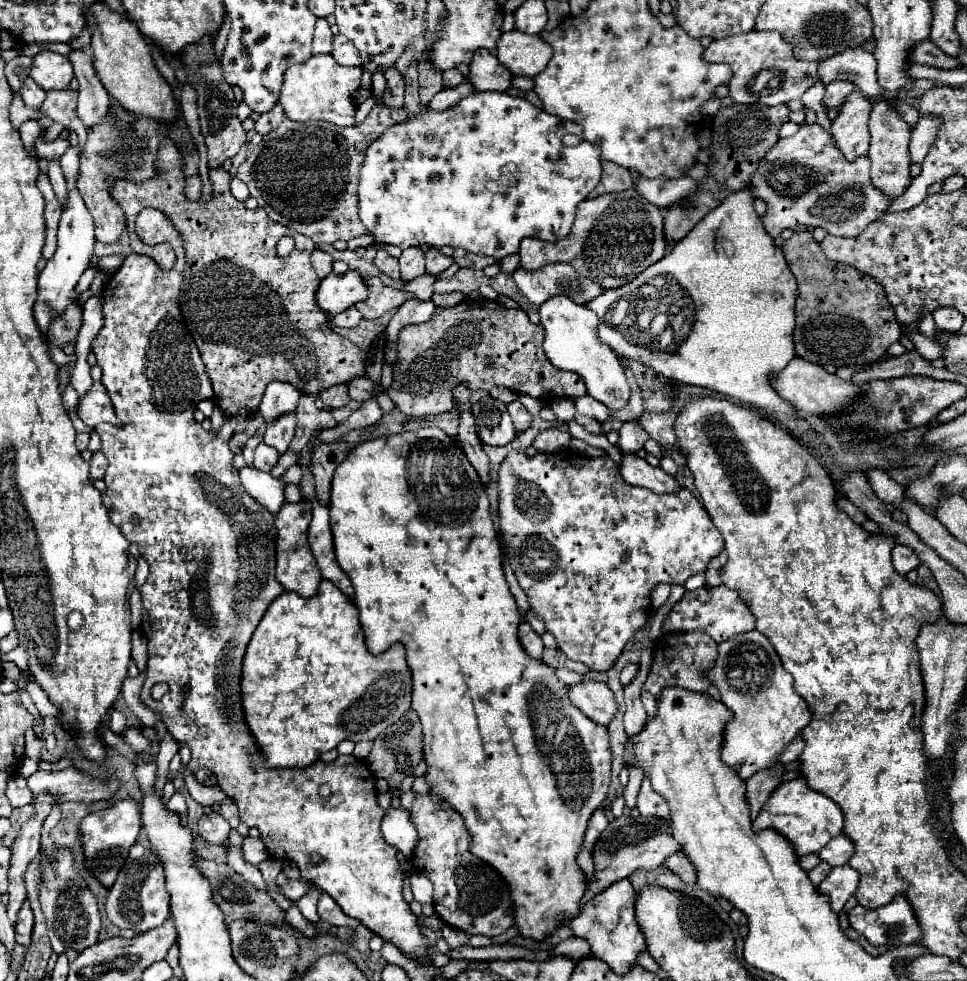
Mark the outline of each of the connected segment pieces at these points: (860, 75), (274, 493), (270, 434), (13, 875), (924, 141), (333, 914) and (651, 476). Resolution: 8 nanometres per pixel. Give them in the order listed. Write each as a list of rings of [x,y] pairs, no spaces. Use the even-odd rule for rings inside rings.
[[[846,48],[818,64],[818,76],[824,84],[832,80],[852,80],[866,96],[880,96],[876,80],[876,58],[866,48]]]
[[[246,466],[240,470],[240,482],[246,492],[258,504],[262,504],[262,508],[268,508],[268,512],[276,514],[280,504],[284,504],[284,484],[280,484],[280,480],[272,474],[260,472],[254,466]]]
[[[296,412],[282,414],[266,426],[264,442],[268,446],[274,446],[280,454],[284,454],[294,438],[294,428],[296,428]]]
[[[44,796],[40,800],[34,800],[36,806],[36,816],[32,820],[28,820],[24,824],[24,828],[20,830],[20,834],[16,836],[16,840],[12,842],[12,858],[10,858],[10,870],[8,870],[8,918],[12,922],[12,926],[18,920],[18,912],[22,902],[26,900],[26,884],[24,884],[24,872],[28,868],[28,864],[36,858],[38,848],[40,848],[40,828],[46,820],[46,816],[52,810],[52,796]]]
[[[924,114],[918,118],[916,128],[912,130],[912,140],[910,140],[910,158],[912,162],[922,162],[936,140],[936,132],[940,130],[940,114]]]
[[[322,892],[320,900],[318,900],[318,916],[320,916],[320,920],[324,920],[330,926],[358,926],[360,924],[358,920],[344,914],[342,908],[326,892]]]
[[[624,454],[620,472],[628,484],[648,488],[654,494],[676,494],[680,490],[680,484],[676,478],[668,476],[660,468],[650,466],[646,460],[638,458],[636,454]]]

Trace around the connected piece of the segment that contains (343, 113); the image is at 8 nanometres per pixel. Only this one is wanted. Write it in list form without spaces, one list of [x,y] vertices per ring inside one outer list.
[[[316,54],[302,64],[294,64],[284,74],[284,84],[280,90],[280,104],[288,118],[292,120],[328,120],[336,126],[354,124],[354,92],[360,88],[362,68],[340,66],[330,54]]]

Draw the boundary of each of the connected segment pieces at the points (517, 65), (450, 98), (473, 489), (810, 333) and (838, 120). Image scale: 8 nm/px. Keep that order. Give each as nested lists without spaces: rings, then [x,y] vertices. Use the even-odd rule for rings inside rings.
[[[512,30],[500,36],[496,58],[512,72],[512,76],[534,78],[550,62],[552,46],[540,36],[528,36],[524,32]]]
[[[464,82],[464,84],[460,84],[460,86],[456,86],[456,88],[444,88],[444,90],[440,90],[430,102],[428,102],[428,108],[432,108],[432,110],[446,110],[446,108],[450,108],[450,106],[454,106],[454,104],[458,104],[464,96],[468,96],[468,94],[472,94],[474,92],[474,88],[472,88],[472,84],[470,82]]]
[[[418,428],[402,434],[390,434],[374,440],[366,440],[352,448],[348,456],[338,464],[332,478],[330,492],[330,526],[334,536],[334,554],[340,568],[348,574],[354,586],[354,604],[360,610],[360,624],[366,636],[366,646],[372,654],[386,652],[394,642],[406,646],[408,666],[412,668],[412,708],[418,712],[424,732],[424,760],[428,762],[428,772],[424,778],[432,786],[430,790],[444,796],[448,804],[458,810],[464,818],[468,832],[472,834],[470,852],[480,860],[496,868],[512,886],[512,902],[516,908],[516,926],[524,938],[544,940],[558,924],[570,922],[578,912],[578,902],[584,896],[584,872],[576,864],[576,854],[580,850],[584,828],[592,810],[600,808],[610,786],[610,746],[608,728],[586,718],[576,706],[570,704],[566,696],[566,684],[554,674],[554,668],[532,660],[518,642],[518,624],[522,614],[516,608],[514,596],[510,594],[508,582],[502,572],[500,544],[488,512],[488,496],[484,484],[474,470],[474,466],[464,456],[458,442],[454,442],[440,428]]]
[[[796,232],[782,244],[782,250],[798,282],[796,356],[820,366],[862,366],[866,364],[862,360],[878,360],[890,344],[900,340],[902,328],[878,280],[848,264],[828,260],[812,232]]]
[[[854,90],[846,96],[844,104],[838,110],[838,116],[832,120],[832,136],[842,150],[844,158],[854,160],[856,156],[868,154],[870,134],[868,134],[868,114],[872,110],[872,102],[860,92]]]

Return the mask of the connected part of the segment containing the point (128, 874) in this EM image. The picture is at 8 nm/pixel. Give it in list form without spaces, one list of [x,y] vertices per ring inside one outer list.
[[[134,844],[130,848],[130,856],[122,866],[114,886],[108,890],[106,914],[108,920],[118,928],[132,928],[138,934],[158,928],[166,922],[170,914],[168,892],[164,888],[164,874],[160,872],[160,860],[156,860],[150,848],[142,844]]]

